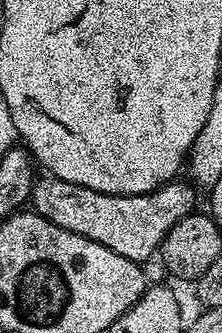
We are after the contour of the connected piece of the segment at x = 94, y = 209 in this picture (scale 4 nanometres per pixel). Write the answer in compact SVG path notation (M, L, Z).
M45 174L43 178L37 178L32 187L31 210L61 229L70 229L78 237L90 237L90 241L98 241L98 245L106 245L106 249L114 249L114 253L141 265L159 252L166 233L182 217L193 214L196 203L197 192L188 181L163 183L157 191L141 195L107 195L82 185L70 185L70 181L55 179L53 175Z

